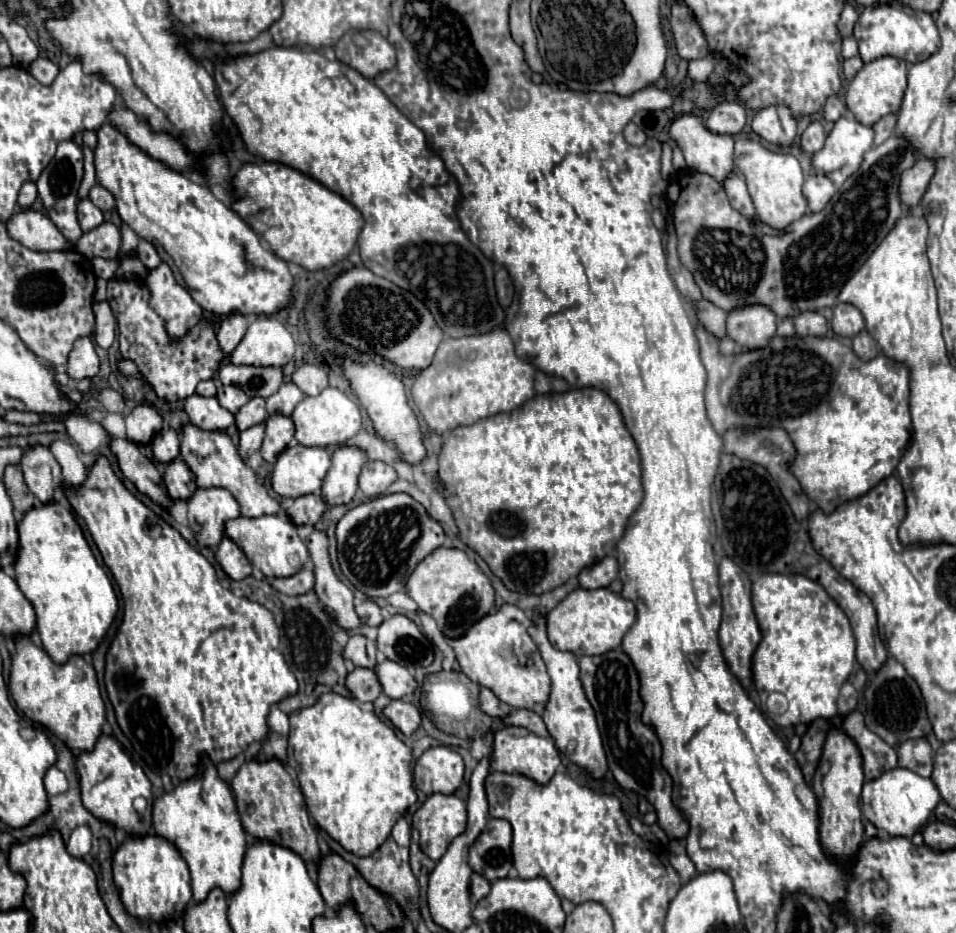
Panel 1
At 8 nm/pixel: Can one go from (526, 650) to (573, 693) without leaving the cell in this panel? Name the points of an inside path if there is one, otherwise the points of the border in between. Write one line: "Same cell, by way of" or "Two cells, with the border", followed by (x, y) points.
Two cells, with the border (532, 624), (528, 627), (528, 631), (539, 649), (548, 672), (548, 679), (551, 681), (551, 689), (548, 693), (547, 704), (545, 705)

